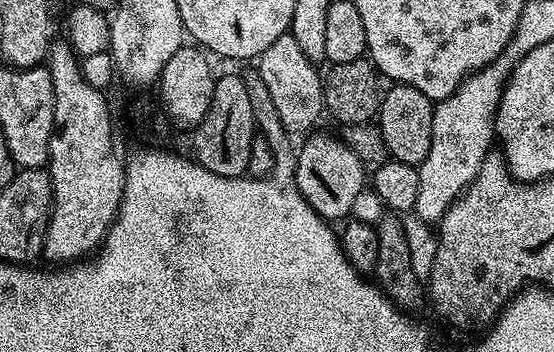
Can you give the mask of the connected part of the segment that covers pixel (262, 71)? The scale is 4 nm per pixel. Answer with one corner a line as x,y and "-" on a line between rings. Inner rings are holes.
287,32
272,40
272,44
258,55
256,69
260,80
264,80
264,88
268,88
272,104
276,104
282,127
291,135
305,135
311,129
309,126
317,120
318,113
321,115
324,110
324,82
320,74
318,78
319,67
304,56
296,40

